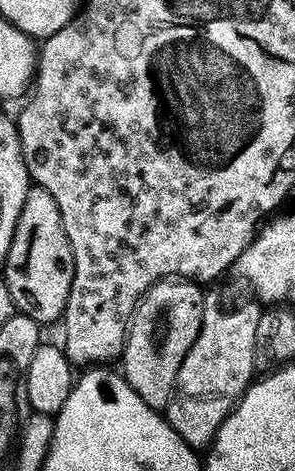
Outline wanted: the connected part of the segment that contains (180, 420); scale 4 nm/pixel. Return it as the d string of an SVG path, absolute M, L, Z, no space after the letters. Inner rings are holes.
M208 290L203 296L201 333L197 333L193 349L185 353L185 361L177 373L175 393L165 408L167 424L190 447L203 449L210 444L227 414L256 378L255 338L261 307L258 302L250 302L226 307L215 291Z

